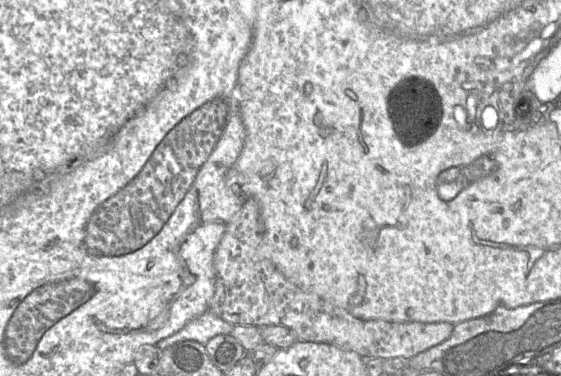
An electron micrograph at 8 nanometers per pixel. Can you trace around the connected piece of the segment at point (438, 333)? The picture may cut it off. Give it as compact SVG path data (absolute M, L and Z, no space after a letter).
M246 199L227 225L213 264L216 283L208 311L234 326L284 326L295 333L297 342L330 344L354 351L364 359L410 359L448 339L455 326L449 322L361 320L318 295L301 290L263 255L260 210L255 199Z

